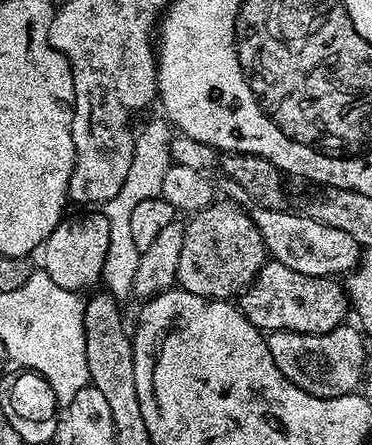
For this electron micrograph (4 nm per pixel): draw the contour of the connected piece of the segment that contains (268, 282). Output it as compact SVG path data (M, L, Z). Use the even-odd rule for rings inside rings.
M273 259L267 260L253 283L242 290L236 305L263 331L290 329L293 333L327 333L348 317L346 290L335 278L300 275L300 271L292 271Z

